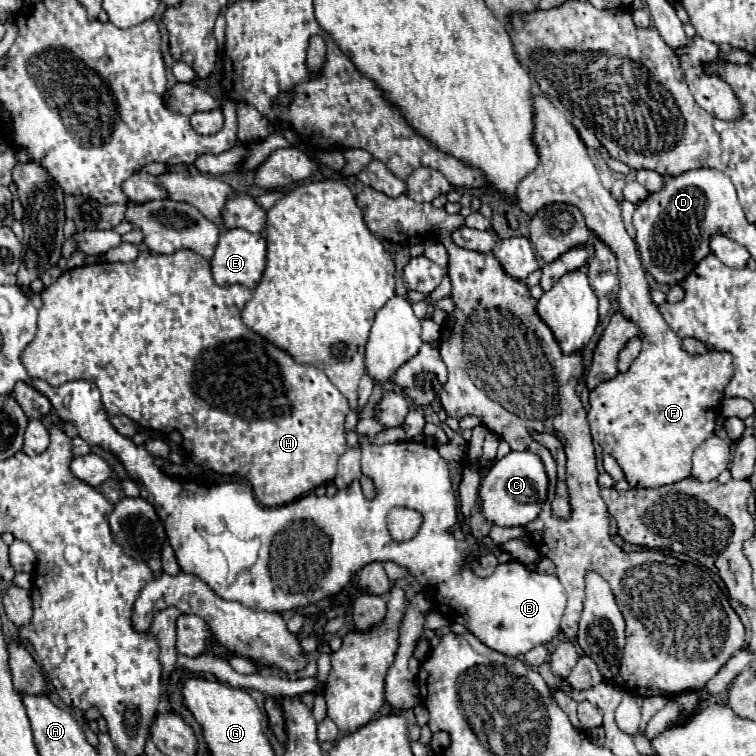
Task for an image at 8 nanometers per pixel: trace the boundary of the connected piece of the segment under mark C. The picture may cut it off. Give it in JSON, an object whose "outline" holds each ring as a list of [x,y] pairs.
{"outline":[[[510,452],[504,458],[496,460],[494,466],[484,474],[480,482],[480,500],[482,500],[482,516],[496,526],[526,526],[532,522],[546,500],[548,476],[544,472],[544,464],[532,452]]]}

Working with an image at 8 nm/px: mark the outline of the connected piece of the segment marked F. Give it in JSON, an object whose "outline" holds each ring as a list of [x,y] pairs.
{"outline":[[[536,96],[534,98],[534,142],[538,146],[540,164],[534,172],[530,172],[522,184],[518,184],[516,190],[516,204],[526,214],[536,214],[542,206],[550,202],[566,202],[574,204],[582,210],[586,218],[586,226],[604,242],[610,246],[610,250],[616,254],[618,260],[618,278],[620,278],[620,290],[618,290],[618,310],[624,318],[632,320],[640,330],[642,340],[642,352],[632,362],[628,372],[614,376],[612,380],[596,386],[590,392],[590,412],[588,412],[588,424],[592,430],[592,438],[596,444],[602,446],[606,454],[610,454],[624,470],[626,480],[632,488],[656,488],[664,484],[674,484],[690,476],[692,470],[692,452],[698,448],[708,436],[714,434],[716,418],[720,416],[720,402],[724,398],[724,388],[728,386],[728,380],[732,378],[734,364],[732,354],[724,350],[708,350],[706,354],[688,354],[682,350],[682,338],[670,330],[670,326],[664,322],[658,306],[650,298],[650,286],[646,280],[646,272],[640,264],[638,250],[634,240],[624,228],[622,216],[620,216],[620,204],[612,198],[612,194],[602,186],[598,170],[592,162],[592,158],[586,152],[584,142],[580,140],[576,128],[566,120],[566,116],[546,98]]]}

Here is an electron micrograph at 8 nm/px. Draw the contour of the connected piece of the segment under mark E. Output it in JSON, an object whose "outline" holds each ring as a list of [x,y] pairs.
{"outline":[[[230,228],[220,236],[220,242],[216,246],[210,264],[212,264],[212,276],[218,286],[242,284],[254,290],[266,268],[266,240],[260,234],[252,234],[242,228]]]}

